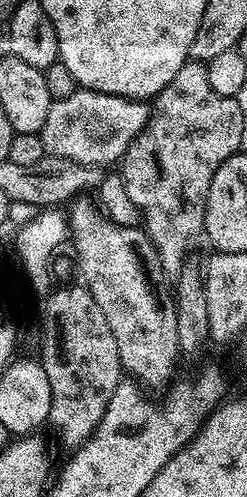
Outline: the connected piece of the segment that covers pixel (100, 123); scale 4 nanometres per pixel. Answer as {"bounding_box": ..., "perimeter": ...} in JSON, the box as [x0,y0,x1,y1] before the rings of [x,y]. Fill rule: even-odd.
{"bounding_box":[42,90,149,166],"perimeter":[[[76,90],[69,98],[52,103],[49,118],[42,130],[43,145],[48,156],[65,158],[82,164],[108,166],[122,161],[127,147],[147,124],[149,108],[142,100],[129,100],[104,92]]]}

